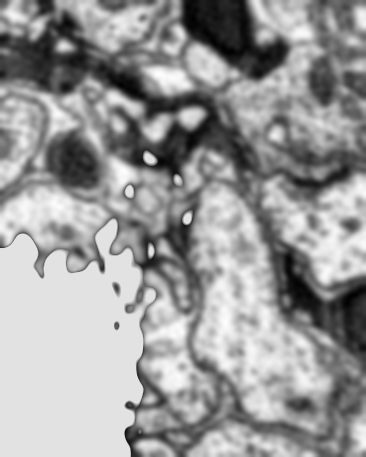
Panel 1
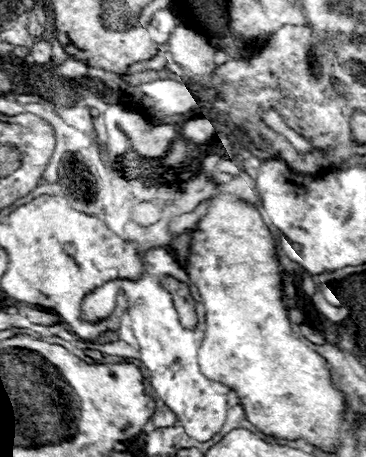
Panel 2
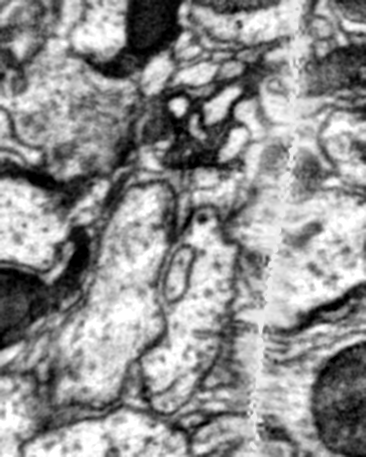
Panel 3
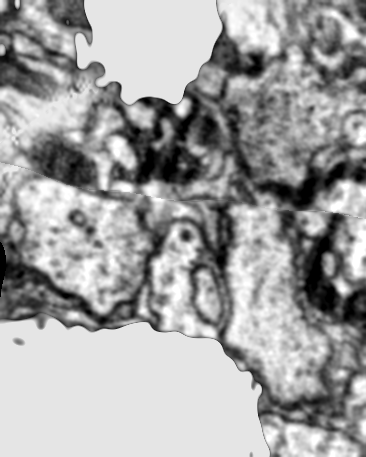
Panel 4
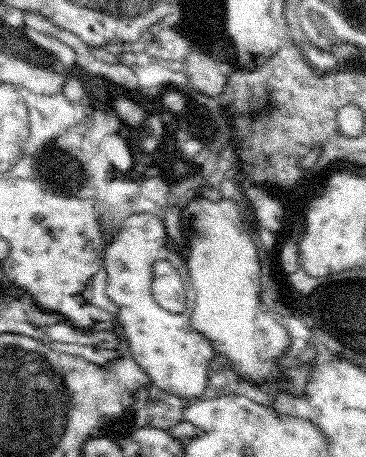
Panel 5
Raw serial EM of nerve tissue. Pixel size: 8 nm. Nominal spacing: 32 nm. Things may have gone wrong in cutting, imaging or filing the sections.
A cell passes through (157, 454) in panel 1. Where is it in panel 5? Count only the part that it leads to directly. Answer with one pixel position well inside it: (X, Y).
(158, 445)

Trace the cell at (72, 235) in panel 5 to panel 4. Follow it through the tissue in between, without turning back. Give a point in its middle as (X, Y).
(93, 246)

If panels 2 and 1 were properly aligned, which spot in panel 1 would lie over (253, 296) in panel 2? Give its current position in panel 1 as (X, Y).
(247, 281)

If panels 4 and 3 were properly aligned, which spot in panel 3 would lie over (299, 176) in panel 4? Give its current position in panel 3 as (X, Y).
(59, 174)

